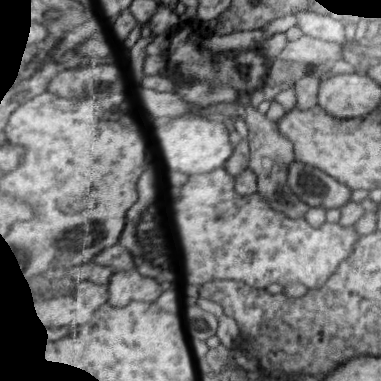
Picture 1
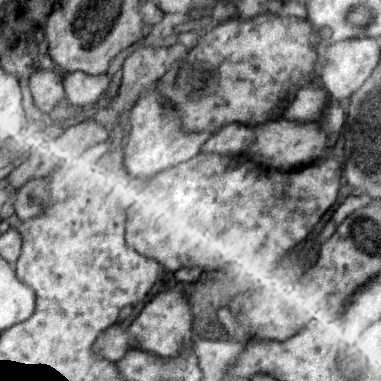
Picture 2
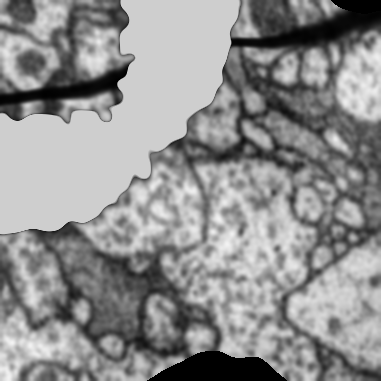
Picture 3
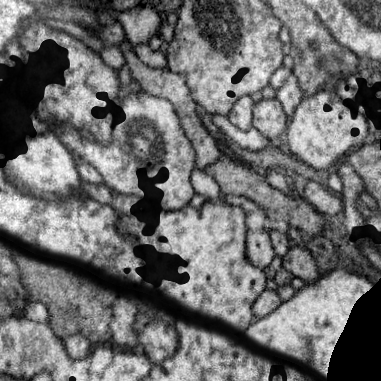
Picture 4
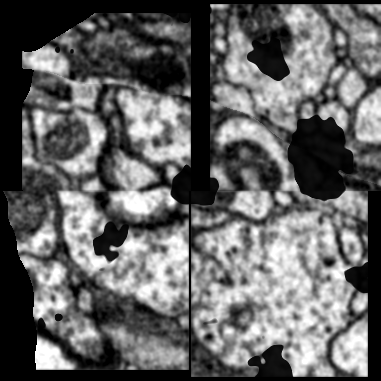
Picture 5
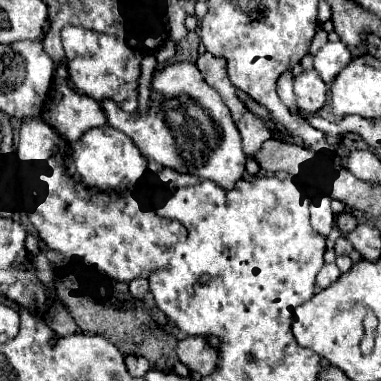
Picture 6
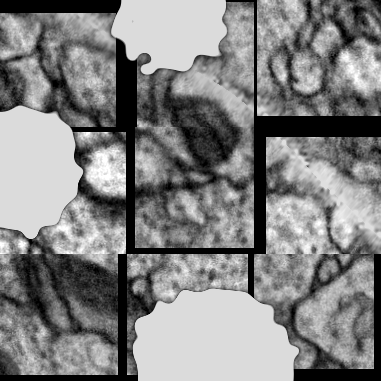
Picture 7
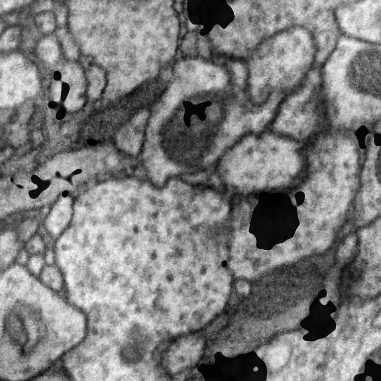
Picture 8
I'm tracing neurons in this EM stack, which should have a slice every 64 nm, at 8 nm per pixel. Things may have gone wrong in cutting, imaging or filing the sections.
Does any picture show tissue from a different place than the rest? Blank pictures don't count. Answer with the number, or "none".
1

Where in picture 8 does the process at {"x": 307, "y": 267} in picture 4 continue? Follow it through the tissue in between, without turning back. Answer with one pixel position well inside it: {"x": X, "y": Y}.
{"x": 5, "y": 247}

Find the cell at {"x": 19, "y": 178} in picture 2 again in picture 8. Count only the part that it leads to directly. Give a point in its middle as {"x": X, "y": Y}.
{"x": 26, "y": 228}

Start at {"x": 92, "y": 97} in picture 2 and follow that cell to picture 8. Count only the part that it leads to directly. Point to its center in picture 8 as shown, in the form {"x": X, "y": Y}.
{"x": 96, "y": 77}

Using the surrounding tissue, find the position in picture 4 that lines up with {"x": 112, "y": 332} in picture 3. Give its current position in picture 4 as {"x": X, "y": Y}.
{"x": 72, "y": 333}

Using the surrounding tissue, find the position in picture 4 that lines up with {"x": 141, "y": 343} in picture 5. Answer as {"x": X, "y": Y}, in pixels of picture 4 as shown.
{"x": 48, "y": 282}

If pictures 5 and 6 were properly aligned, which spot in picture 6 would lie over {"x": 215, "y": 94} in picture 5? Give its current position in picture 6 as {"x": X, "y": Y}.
{"x": 193, "y": 61}

